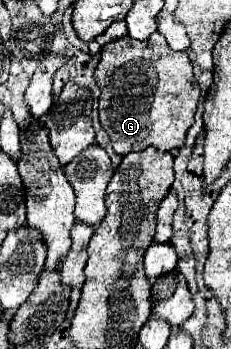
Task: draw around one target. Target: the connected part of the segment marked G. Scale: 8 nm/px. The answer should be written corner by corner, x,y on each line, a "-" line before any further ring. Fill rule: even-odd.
153,32
145,42
129,36
117,38
101,48
93,76
101,90
99,120
117,154
125,156
147,146
171,152
185,144
185,132
193,124
199,100
199,84
193,78
187,52
173,52
159,32

